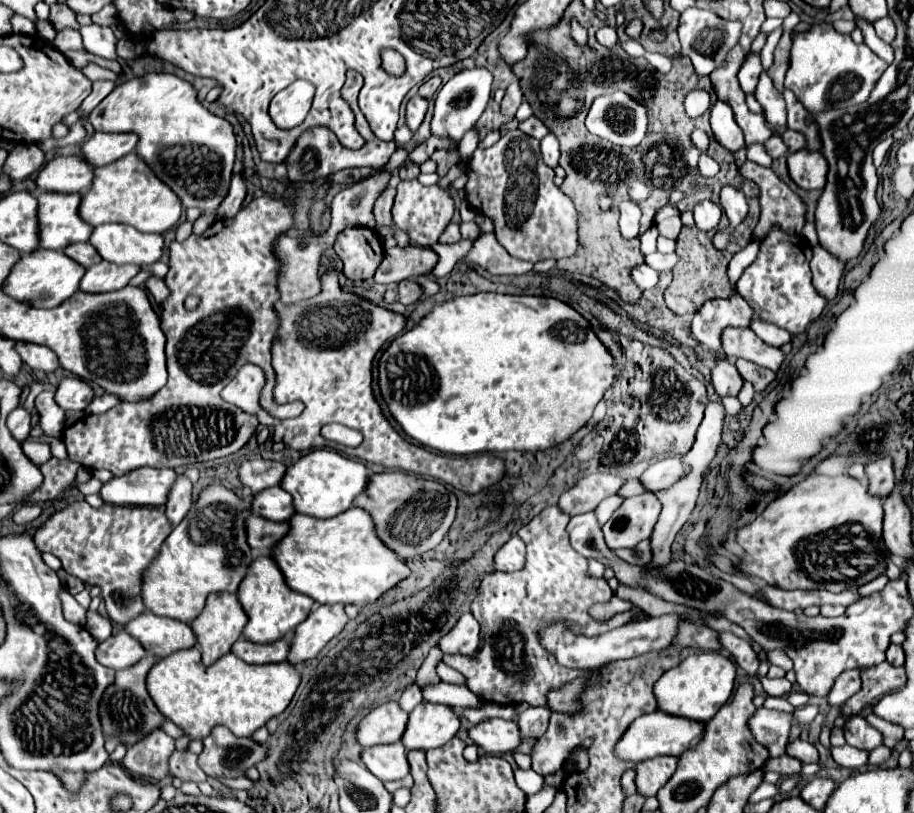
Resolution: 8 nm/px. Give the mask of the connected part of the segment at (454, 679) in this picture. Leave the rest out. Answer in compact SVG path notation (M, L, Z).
M439 663L439 667L437 667L437 673L439 673L441 681L445 681L445 683L455 683L455 685L465 685L465 677L463 677L463 675L461 675L459 671L455 671L455 669L447 667L445 663Z

